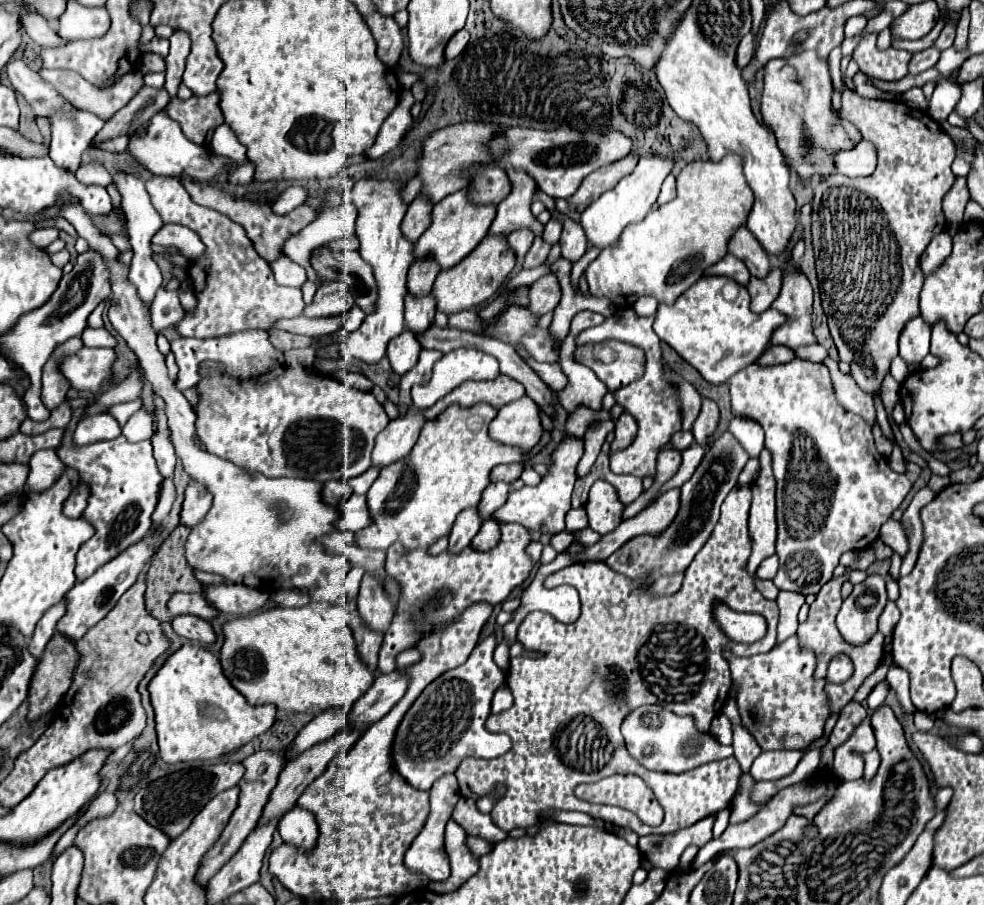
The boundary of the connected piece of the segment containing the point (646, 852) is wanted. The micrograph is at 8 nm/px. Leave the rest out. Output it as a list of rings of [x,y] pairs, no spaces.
[[[715,816],[703,818],[703,822],[697,822],[695,826],[677,830],[667,836],[655,836],[655,834],[643,836],[639,838],[639,850],[655,868],[663,868],[671,872],[679,866],[679,858],[687,846],[691,844],[705,846],[713,838],[711,834],[713,822],[715,822]]]

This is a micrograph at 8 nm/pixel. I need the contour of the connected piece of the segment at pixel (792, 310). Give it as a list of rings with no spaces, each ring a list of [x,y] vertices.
[[[787,270],[781,294],[771,304],[771,308],[787,316],[787,322],[773,332],[769,346],[781,344],[795,350],[799,346],[815,344],[817,340],[811,328],[811,304],[813,304],[813,290],[807,276],[803,276],[801,272]]]

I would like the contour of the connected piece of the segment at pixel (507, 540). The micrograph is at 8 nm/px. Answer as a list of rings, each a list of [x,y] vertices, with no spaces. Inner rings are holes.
[[[507,523],[501,525],[499,544],[487,552],[467,546],[459,554],[443,550],[441,554],[433,556],[433,554],[429,554],[427,548],[415,548],[415,550],[407,552],[397,542],[393,546],[389,546],[387,560],[385,560],[385,572],[387,572],[387,578],[391,578],[399,586],[399,602],[393,610],[393,620],[383,636],[383,646],[379,650],[379,672],[383,672],[383,674],[393,672],[397,668],[395,666],[397,654],[401,654],[407,648],[413,648],[417,642],[421,642],[425,638],[425,634],[431,634],[433,630],[441,630],[441,628],[453,624],[455,618],[459,618],[463,614],[463,610],[467,610],[471,604],[477,604],[477,602],[487,602],[491,606],[501,604],[517,586],[521,586],[529,578],[531,568],[533,568],[533,560],[525,552],[525,548],[531,542],[527,538],[529,538],[527,528],[523,528],[517,523]]]

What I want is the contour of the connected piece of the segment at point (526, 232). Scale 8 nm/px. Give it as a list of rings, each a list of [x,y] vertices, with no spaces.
[[[519,228],[519,230],[511,232],[507,236],[507,240],[509,240],[509,246],[515,250],[517,258],[523,258],[527,254],[527,250],[531,248],[535,236],[533,236],[533,232],[529,228]]]

